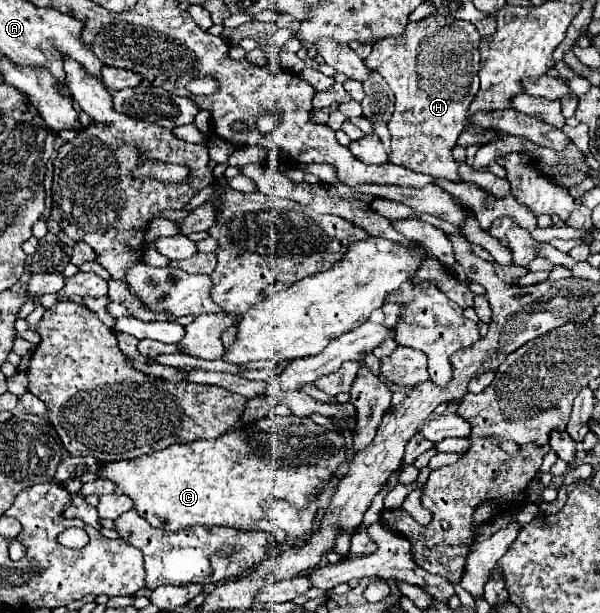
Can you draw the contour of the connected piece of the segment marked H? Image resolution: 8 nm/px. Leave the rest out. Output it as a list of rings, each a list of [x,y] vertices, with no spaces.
[[[430,16],[430,18],[424,18],[424,20],[418,20],[418,22],[408,22],[406,30],[398,36],[390,36],[390,38],[384,38],[380,42],[376,42],[372,46],[372,54],[366,58],[366,66],[380,72],[384,76],[384,80],[388,82],[388,86],[392,88],[392,92],[396,94],[396,110],[394,114],[390,116],[388,120],[388,130],[392,134],[392,152],[390,152],[390,162],[396,164],[396,166],[404,166],[412,172],[422,172],[422,174],[430,174],[434,178],[444,178],[444,180],[450,180],[450,182],[462,182],[460,174],[458,174],[458,164],[452,156],[452,148],[456,146],[456,140],[460,136],[460,132],[464,130],[464,124],[466,124],[466,112],[468,112],[468,106],[470,102],[474,100],[476,96],[476,90],[478,90],[478,64],[480,64],[480,50],[478,50],[478,42],[480,42],[480,34],[478,30],[470,24],[470,22],[464,22],[464,20],[456,20],[454,16]]]

